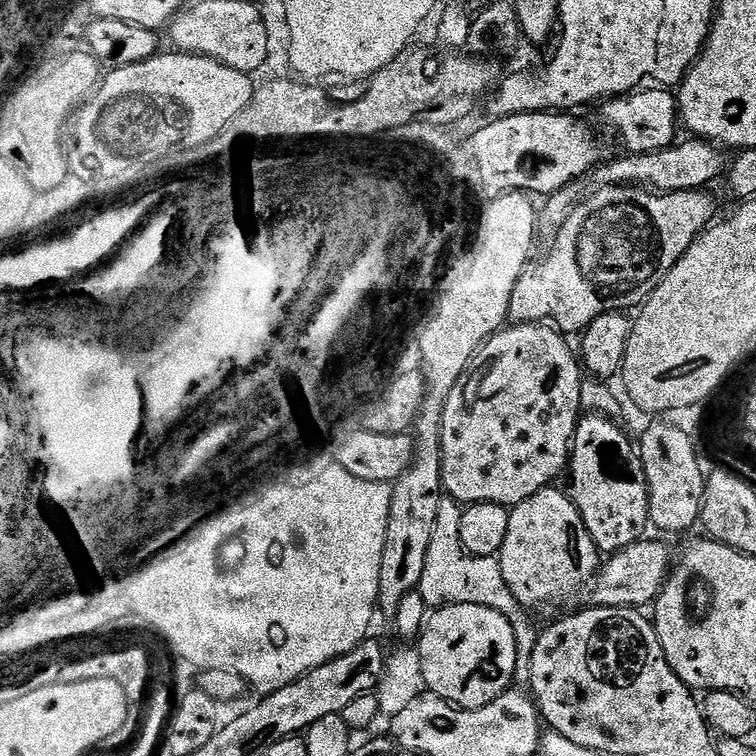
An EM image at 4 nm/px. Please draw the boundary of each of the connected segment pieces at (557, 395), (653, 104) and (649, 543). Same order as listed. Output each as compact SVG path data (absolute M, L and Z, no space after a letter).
M513 323L487 341L487 351L496 355L492 369L476 388L476 401L467 408L459 395L448 399L449 411L442 418L442 485L443 491L461 506L491 502L515 506L549 487L556 475L568 465L572 435L581 415L579 390L582 364L577 353L555 327L547 323Z
M648 86L631 94L609 98L599 105L600 124L608 132L617 132L627 151L632 154L660 152L677 143L678 100L671 91L660 86Z
M641 538L636 543L611 553L601 563L591 585L591 603L602 608L643 609L643 604L651 605L664 589L664 582L668 579L673 564L674 556L672 560L671 550L662 541Z

